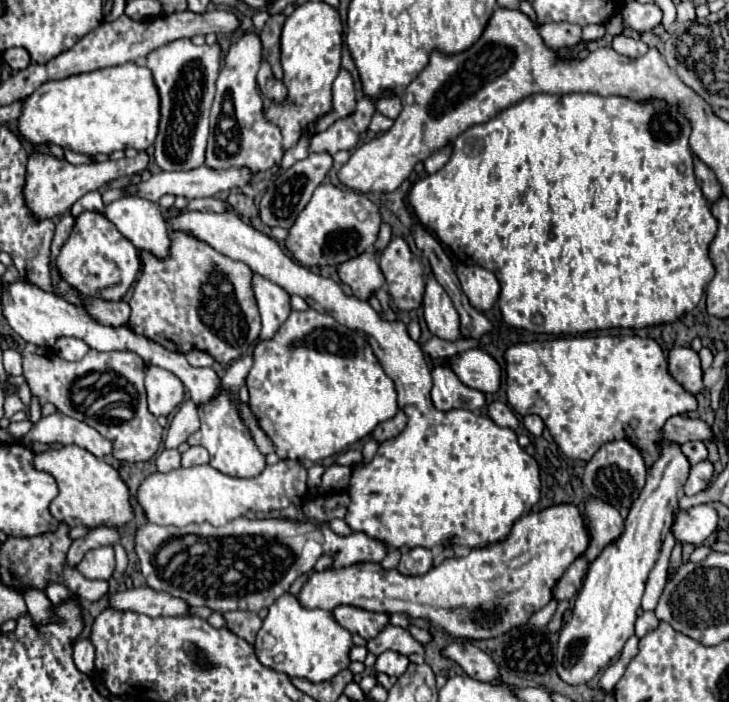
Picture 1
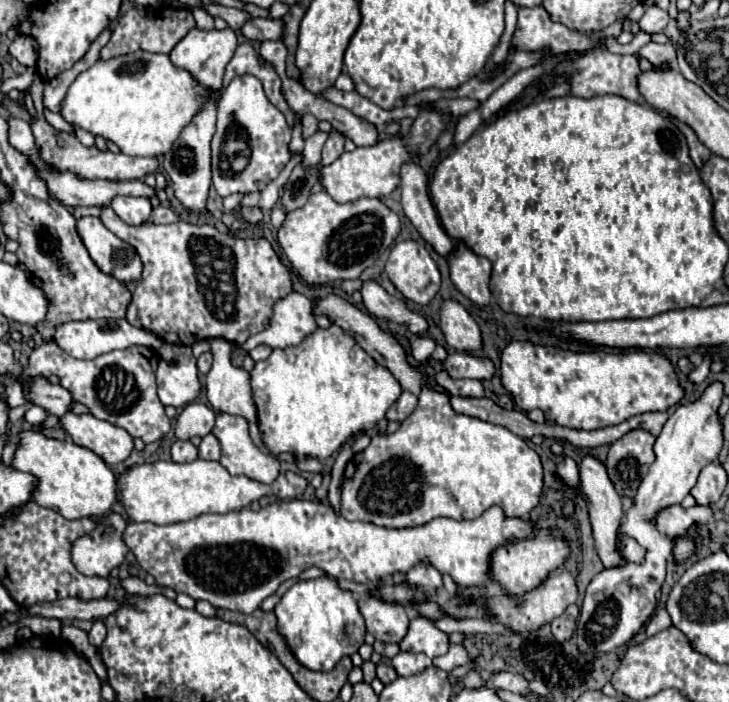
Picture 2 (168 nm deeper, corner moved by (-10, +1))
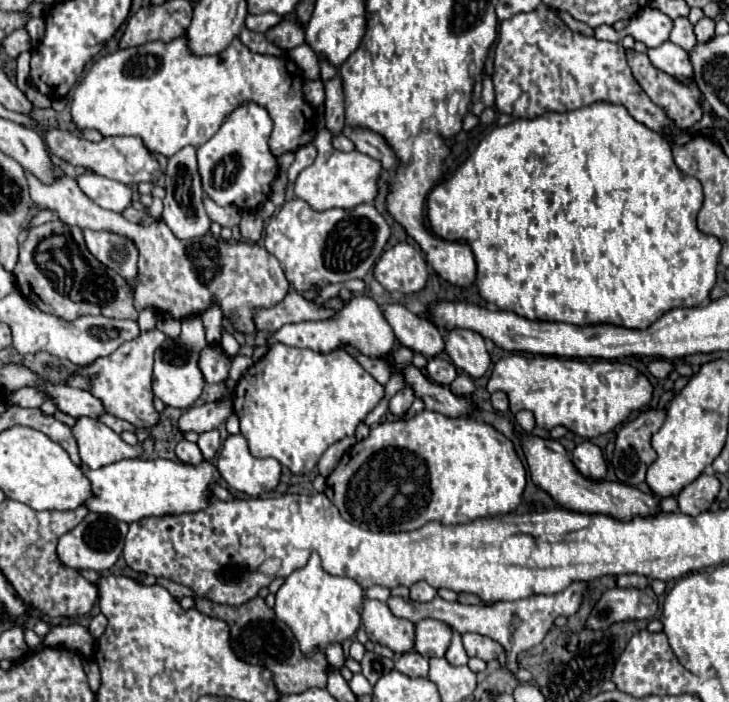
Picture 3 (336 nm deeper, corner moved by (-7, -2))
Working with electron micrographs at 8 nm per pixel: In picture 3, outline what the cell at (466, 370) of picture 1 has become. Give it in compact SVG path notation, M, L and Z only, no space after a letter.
M435 356L429 360L427 364L427 374L433 382L437 384L443 384L443 386L449 386L455 378L457 378L457 370L455 366L447 360L447 358L441 358L441 356Z

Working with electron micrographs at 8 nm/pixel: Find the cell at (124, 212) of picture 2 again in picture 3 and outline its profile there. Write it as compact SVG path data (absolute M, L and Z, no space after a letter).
M85 172L77 178L77 184L95 204L99 204L105 210L121 214L125 208L131 206L131 188L123 182Z

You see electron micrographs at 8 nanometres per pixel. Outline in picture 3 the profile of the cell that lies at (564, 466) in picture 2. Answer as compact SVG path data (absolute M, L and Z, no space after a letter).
M523 436L523 450L527 456L531 480L541 486L545 492L553 496L555 502L559 502L563 508L581 512L581 514L605 514L621 522L629 522L633 518L647 518L647 516L657 516L661 514L661 498L643 494L641 490L627 486L627 484L617 484L617 482L595 482L589 478L583 478L583 474L573 466L573 462L567 458L567 450L557 442L557 440L545 440L539 436Z

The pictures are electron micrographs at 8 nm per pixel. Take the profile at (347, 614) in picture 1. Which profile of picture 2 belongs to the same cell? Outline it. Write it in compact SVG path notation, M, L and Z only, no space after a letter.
M366 595L358 599L358 607L366 621L366 629L376 637L376 641L400 643L404 639L410 619L402 605Z

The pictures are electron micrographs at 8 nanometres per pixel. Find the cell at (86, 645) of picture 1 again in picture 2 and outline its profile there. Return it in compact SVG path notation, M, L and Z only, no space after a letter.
M98 619L98 621L92 625L88 637L90 637L90 643L92 643L94 647L100 647L102 641L104 641L104 637L106 637L106 625L104 625L104 621Z

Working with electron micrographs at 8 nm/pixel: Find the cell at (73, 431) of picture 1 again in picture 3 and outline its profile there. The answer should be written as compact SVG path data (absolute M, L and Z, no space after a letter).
M81 416L71 430L79 444L81 462L93 470L123 458L137 458L143 452L141 444L129 446L119 434L95 418Z

